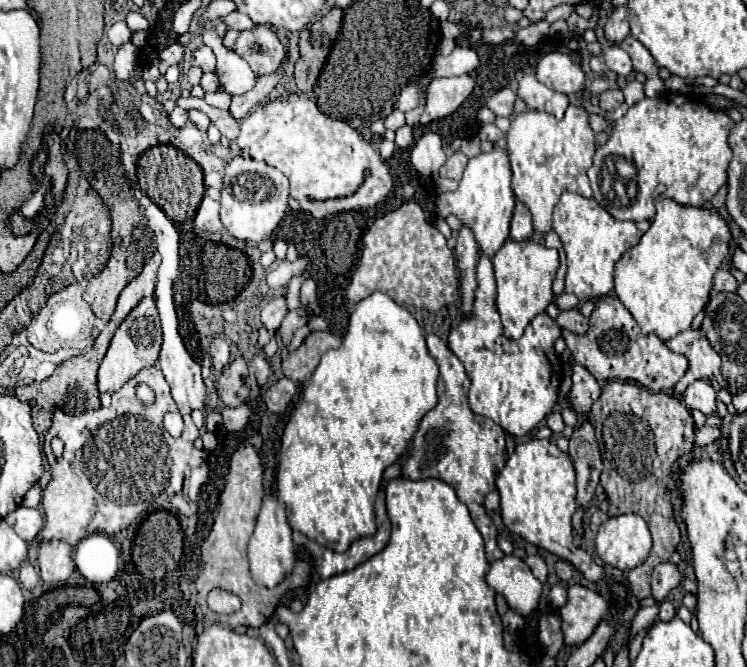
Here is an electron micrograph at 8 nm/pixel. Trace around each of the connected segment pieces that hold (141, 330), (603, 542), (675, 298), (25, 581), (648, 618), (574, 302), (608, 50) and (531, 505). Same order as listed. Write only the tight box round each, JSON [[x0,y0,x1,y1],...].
[[99,298,162,392],[595,514,651,572],[615,198,731,340],[19,564,39,590],[628,602,661,641],[555,292,579,310],[603,42,633,76],[497,438,605,584]]

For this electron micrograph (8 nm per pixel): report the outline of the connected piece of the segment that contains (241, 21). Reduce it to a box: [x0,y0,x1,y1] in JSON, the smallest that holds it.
[223,10,255,30]

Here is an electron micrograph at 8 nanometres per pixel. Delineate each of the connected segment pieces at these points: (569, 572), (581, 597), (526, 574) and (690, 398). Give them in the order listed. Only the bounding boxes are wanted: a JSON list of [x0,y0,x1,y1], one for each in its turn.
[[555,560,573,582],[561,584,607,646],[485,556,543,616],[683,380,717,416]]

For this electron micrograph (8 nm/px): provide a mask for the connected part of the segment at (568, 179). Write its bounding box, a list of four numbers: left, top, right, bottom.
[507,106,595,234]

